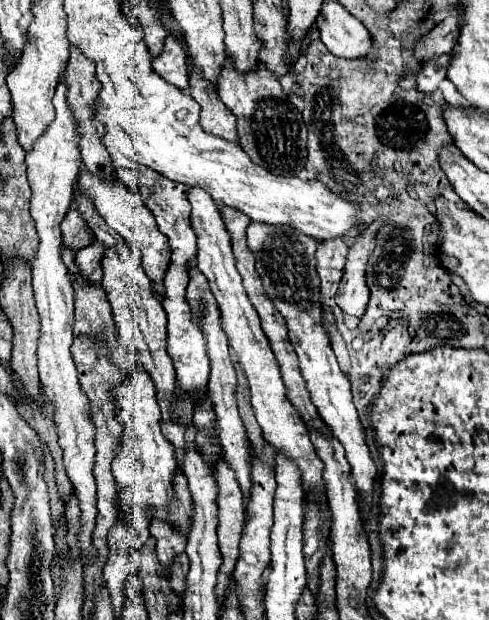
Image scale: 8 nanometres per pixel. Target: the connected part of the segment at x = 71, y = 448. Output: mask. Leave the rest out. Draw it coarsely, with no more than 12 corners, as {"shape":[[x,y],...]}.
{"shape":[[66,76],[56,120],[26,154],[40,236],[38,370],[96,556],[94,420],[70,356],[74,290],[60,258],[80,174]]}

